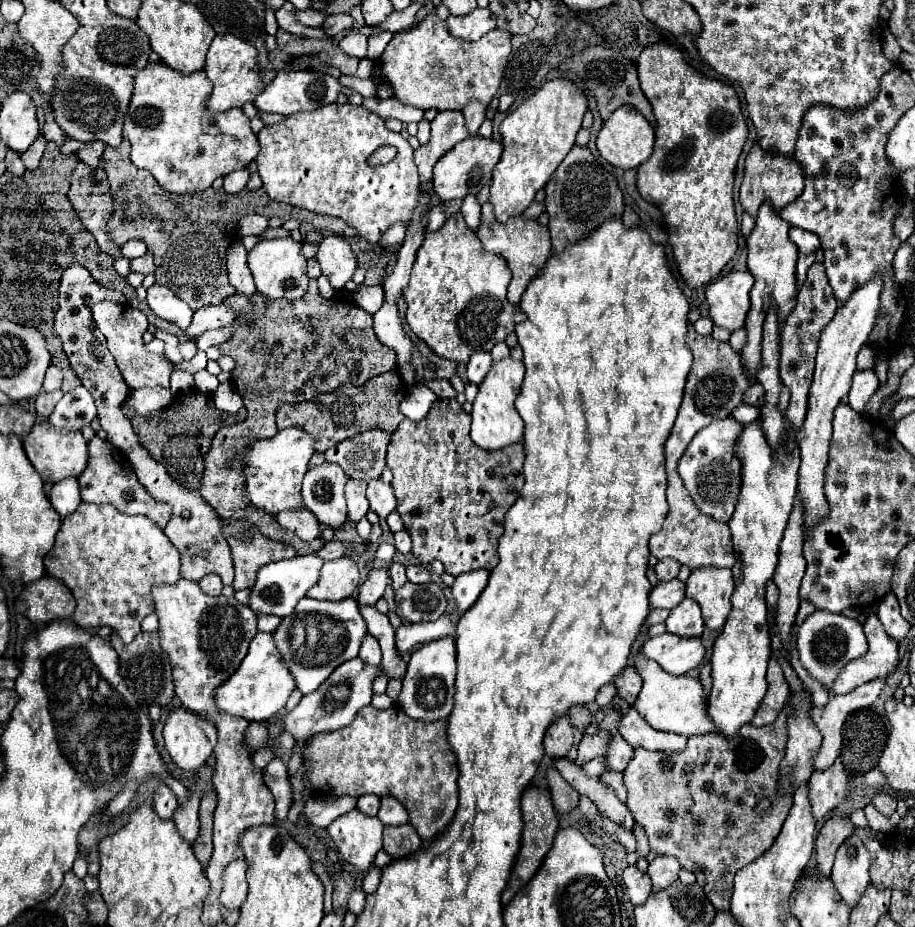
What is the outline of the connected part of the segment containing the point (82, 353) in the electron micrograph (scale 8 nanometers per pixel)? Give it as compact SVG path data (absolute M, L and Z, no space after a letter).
M70 265L60 279L60 307L56 313L56 321L54 321L54 333L60 337L64 353L68 355L70 367L74 369L76 377L82 381L82 385L92 393L92 397L96 399L96 407L98 407L98 419L104 431L108 431L108 441L120 449L122 453L128 453L132 447L136 447L140 441L136 437L136 433L132 431L132 423L130 419L122 413L122 403L128 397L130 389L126 385L126 381L122 379L122 373L114 361L114 357L110 355L108 347L106 347L106 337L96 329L94 317L92 317L92 303L100 303L100 301L118 301L118 303L126 303L126 297L118 291L110 291L106 287L102 287L100 283L96 283L90 273L82 267L82 265Z

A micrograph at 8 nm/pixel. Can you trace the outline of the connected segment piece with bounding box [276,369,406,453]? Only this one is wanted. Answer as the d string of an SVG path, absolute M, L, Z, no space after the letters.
M398 371L382 373L378 377L372 377L366 381L362 387L354 387L352 383L342 385L340 389L332 393L318 395L306 403L296 403L296 405L280 405L278 407L278 429L286 427L300 427L306 433L314 437L314 449L316 453L324 453L332 445L350 439L362 431L368 429L384 429L388 433L394 433L398 423L404 419L404 415L398 411L398 403L406 397L406 387Z

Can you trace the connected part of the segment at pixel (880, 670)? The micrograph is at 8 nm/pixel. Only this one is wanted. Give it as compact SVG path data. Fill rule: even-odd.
M872 613L868 615L866 623L866 637L868 637L868 651L858 657L858 661L850 661L842 673L834 679L834 685L830 685L830 693L850 693L854 687L868 683L876 677L890 675L898 665L898 643L886 635L882 623Z

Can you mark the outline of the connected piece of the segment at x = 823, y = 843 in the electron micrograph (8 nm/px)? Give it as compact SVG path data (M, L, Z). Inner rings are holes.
M848 817L828 819L816 839L816 867L822 875L830 875L836 849L854 833L854 825Z

